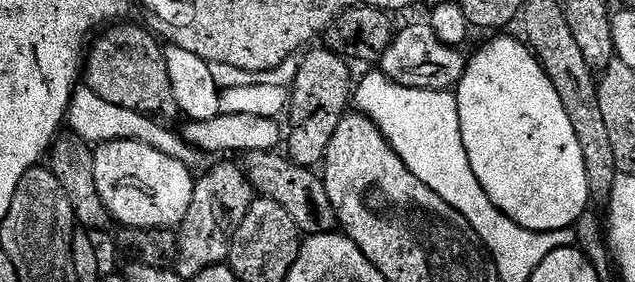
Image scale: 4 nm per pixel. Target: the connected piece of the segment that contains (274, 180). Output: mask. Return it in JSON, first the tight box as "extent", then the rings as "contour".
{"extent":[243,152,338,235],"contour":[[[251,152],[244,155],[243,169],[260,197],[275,200],[295,220],[302,235],[332,234],[338,229],[337,213],[327,196],[324,177],[316,169],[296,166],[281,152]]]}

